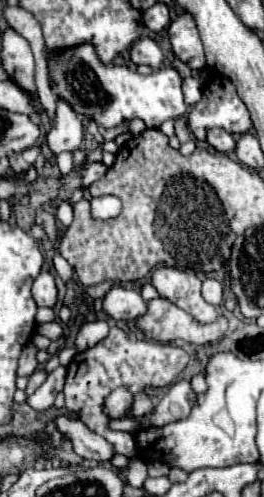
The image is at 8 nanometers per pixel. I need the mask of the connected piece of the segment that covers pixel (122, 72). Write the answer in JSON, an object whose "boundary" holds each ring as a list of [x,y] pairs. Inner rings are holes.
{"boundary":[[[80,45],[74,49],[66,49],[64,53],[48,53],[48,73],[54,85],[54,91],[58,97],[66,97],[70,101],[72,109],[78,109],[84,117],[92,119],[98,125],[104,127],[116,127],[120,123],[126,123],[130,119],[142,119],[146,127],[160,127],[166,119],[178,119],[186,113],[186,103],[182,97],[182,77],[178,75],[176,69],[172,67],[162,67],[150,75],[140,75],[130,67],[118,67],[118,65],[104,65],[92,45]]]}

